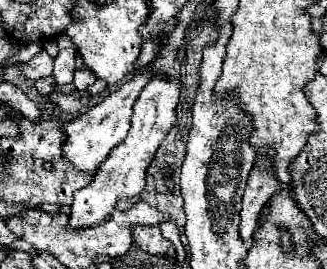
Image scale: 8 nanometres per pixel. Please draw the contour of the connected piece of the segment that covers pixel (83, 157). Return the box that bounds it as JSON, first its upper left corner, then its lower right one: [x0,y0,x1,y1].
[62,71,150,173]

